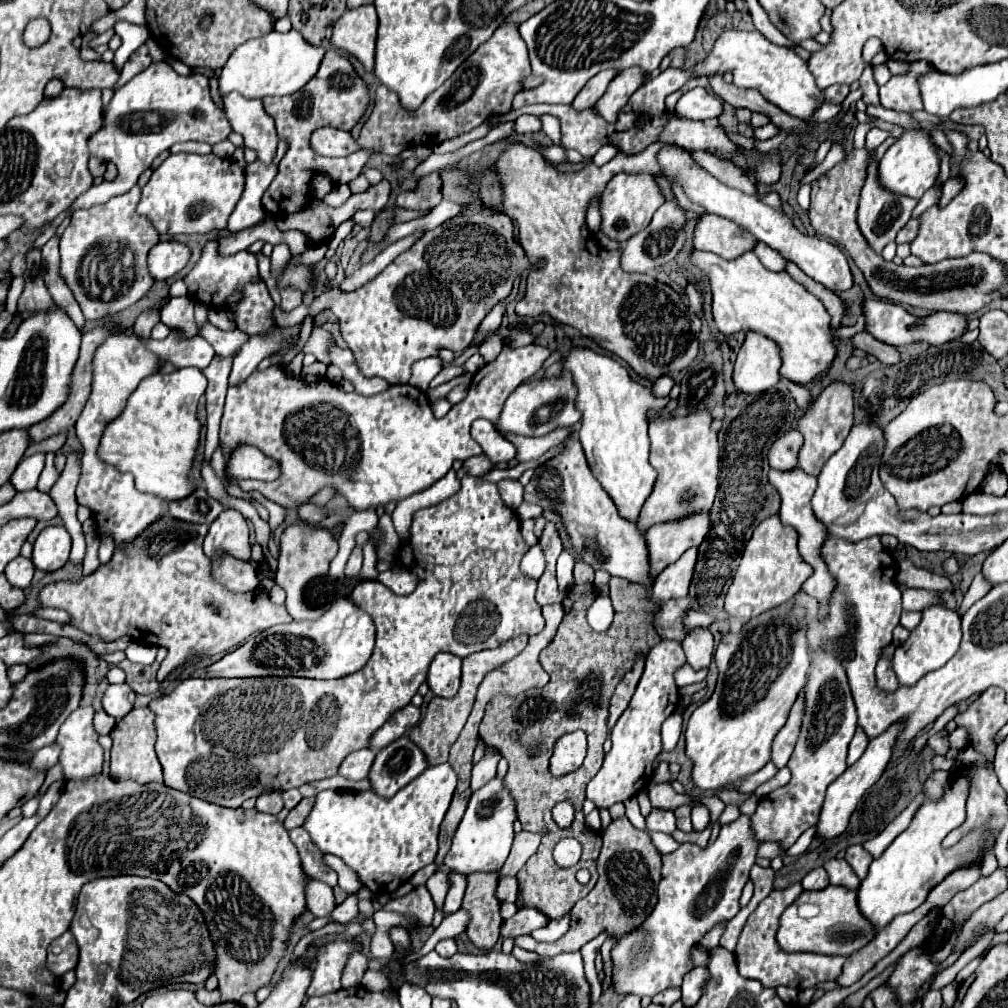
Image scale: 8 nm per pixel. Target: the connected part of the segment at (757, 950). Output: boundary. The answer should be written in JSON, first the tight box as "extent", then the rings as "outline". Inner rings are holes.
{"extent":[735,884,843,990],"outline":[[[797,884],[785,888],[785,890],[773,890],[759,906],[757,910],[749,916],[745,922],[737,946],[735,946],[735,958],[739,966],[739,974],[743,978],[755,978],[763,982],[767,988],[777,988],[777,986],[789,986],[795,990],[805,990],[805,988],[817,988],[823,982],[835,982],[839,974],[843,972],[843,956],[823,956],[823,954],[787,954],[783,952],[777,942],[775,942],[775,930],[777,930],[777,920],[781,912],[797,898]]]}

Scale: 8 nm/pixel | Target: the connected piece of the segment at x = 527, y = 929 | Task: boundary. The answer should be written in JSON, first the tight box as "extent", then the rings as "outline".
{"extent":[501,908,547,938],"outline":[[[521,908],[513,918],[503,922],[501,938],[517,938],[521,934],[531,934],[537,928],[543,928],[547,924],[547,916],[539,910]]]}

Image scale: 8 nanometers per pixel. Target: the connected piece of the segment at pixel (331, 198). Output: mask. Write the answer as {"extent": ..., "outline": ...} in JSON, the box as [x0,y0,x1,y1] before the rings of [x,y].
{"extent":[323,184,351,208],"outline":[[[335,184],[333,190],[323,198],[323,202],[325,202],[327,206],[333,206],[333,208],[335,208],[335,206],[341,206],[349,196],[351,196],[351,190],[349,190],[347,184],[341,184],[341,186]]]}

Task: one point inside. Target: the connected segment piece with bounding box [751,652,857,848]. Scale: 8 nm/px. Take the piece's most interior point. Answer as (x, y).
(829, 724)

